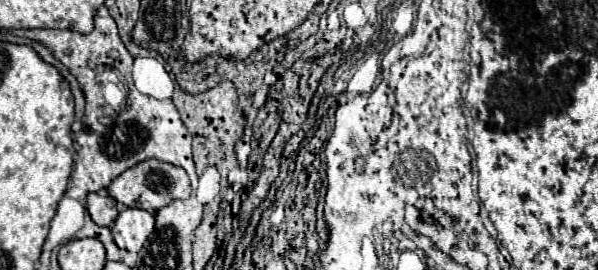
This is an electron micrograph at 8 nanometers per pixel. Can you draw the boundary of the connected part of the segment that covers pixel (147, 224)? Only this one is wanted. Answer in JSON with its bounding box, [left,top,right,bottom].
[110,208,154,252]

